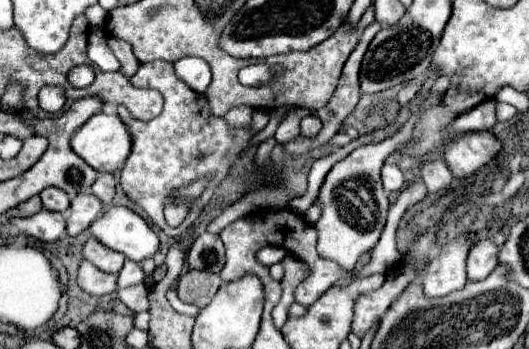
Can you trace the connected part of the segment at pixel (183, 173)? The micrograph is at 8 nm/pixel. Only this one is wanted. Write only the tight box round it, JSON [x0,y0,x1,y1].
[118,62,270,236]

